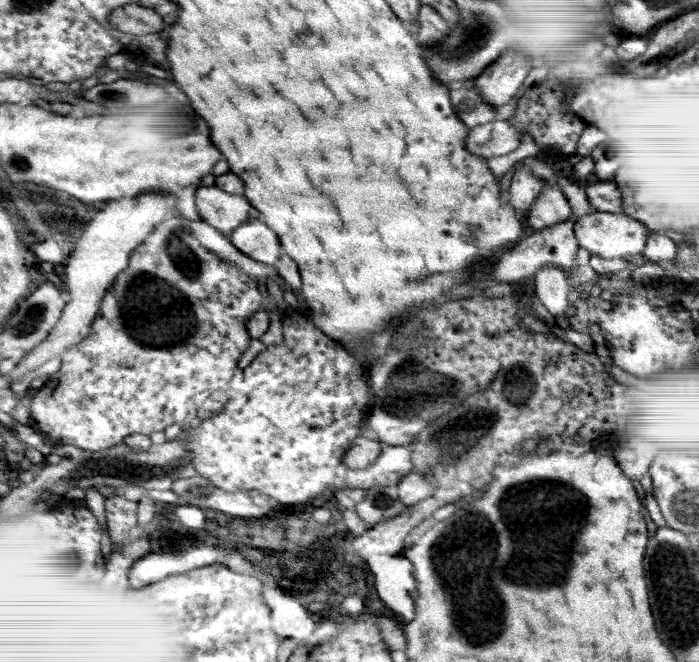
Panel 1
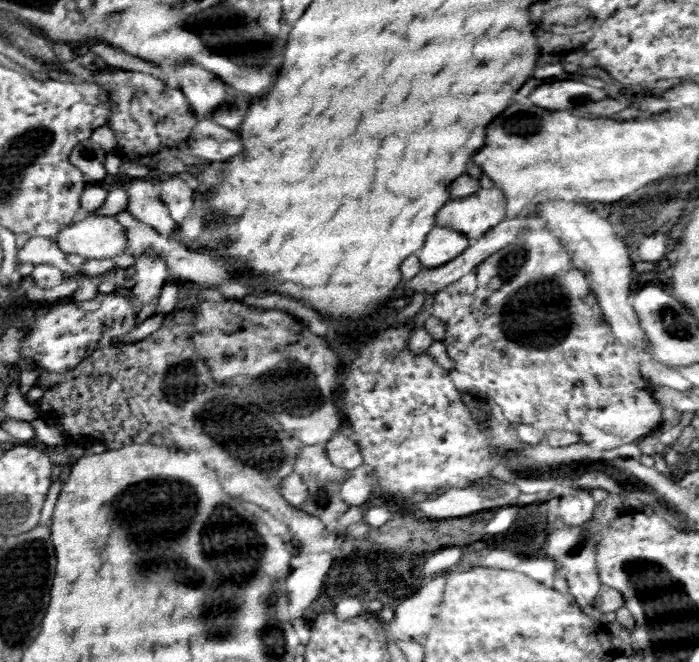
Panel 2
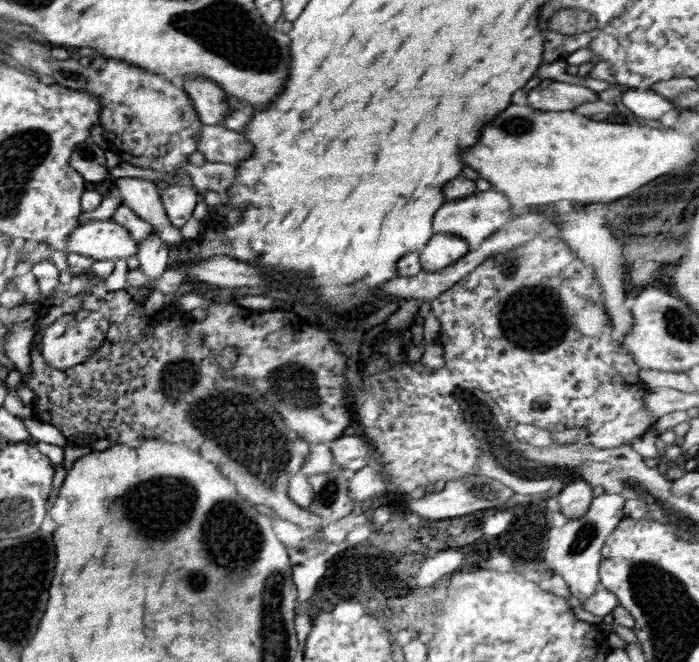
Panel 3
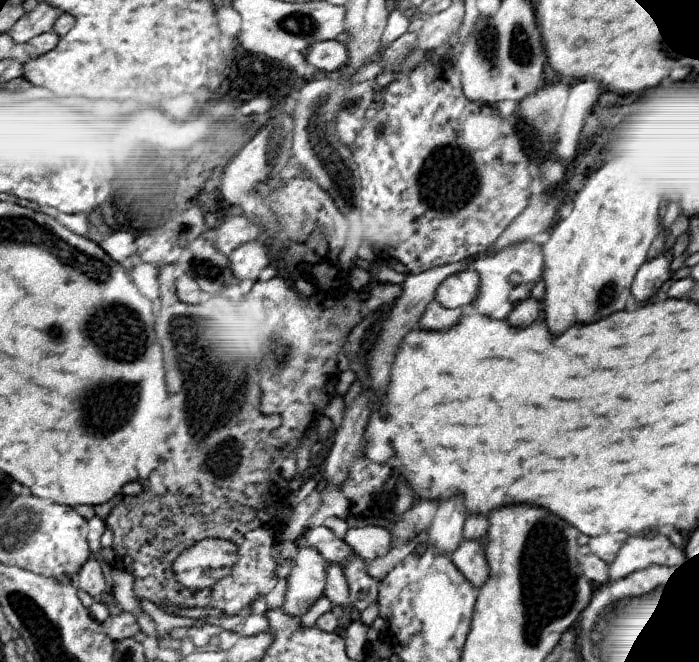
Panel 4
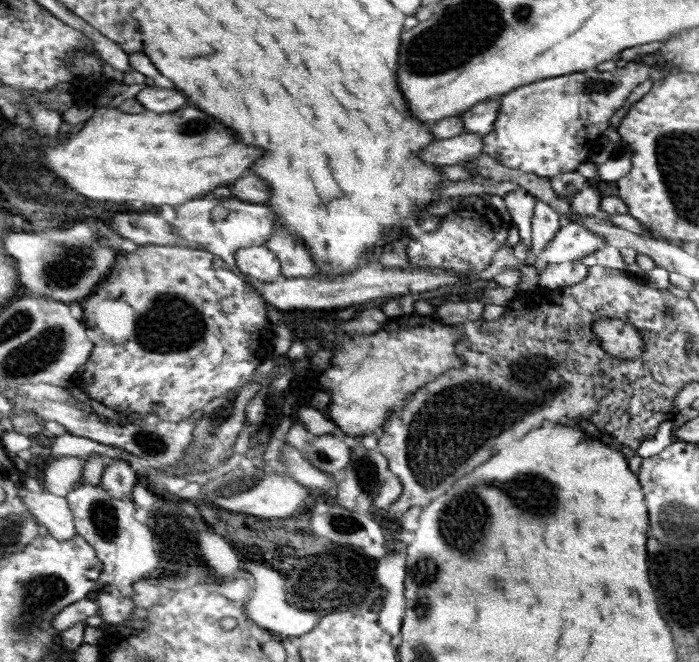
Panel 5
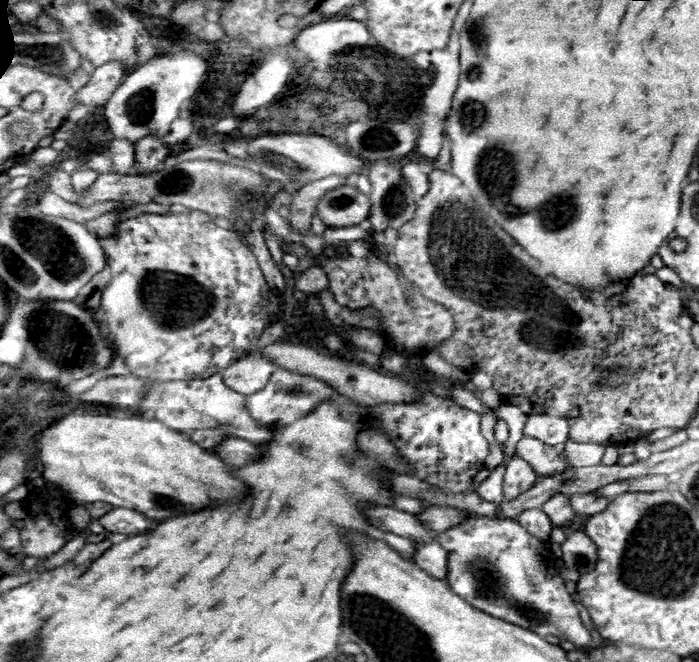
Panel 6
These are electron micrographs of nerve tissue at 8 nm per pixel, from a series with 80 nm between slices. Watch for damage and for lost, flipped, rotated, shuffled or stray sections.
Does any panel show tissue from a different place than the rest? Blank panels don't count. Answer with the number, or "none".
none

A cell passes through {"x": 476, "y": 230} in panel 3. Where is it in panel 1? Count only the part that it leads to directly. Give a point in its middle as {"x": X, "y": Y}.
{"x": 224, "y": 212}

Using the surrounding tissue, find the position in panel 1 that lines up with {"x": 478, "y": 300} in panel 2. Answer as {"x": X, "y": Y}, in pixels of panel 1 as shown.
{"x": 220, "y": 300}

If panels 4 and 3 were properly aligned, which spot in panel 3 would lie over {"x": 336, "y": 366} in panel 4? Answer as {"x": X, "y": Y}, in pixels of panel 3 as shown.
{"x": 313, "y": 324}

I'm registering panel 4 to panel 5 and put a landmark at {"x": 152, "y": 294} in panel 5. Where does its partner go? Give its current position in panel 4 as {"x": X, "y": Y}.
{"x": 480, "y": 180}

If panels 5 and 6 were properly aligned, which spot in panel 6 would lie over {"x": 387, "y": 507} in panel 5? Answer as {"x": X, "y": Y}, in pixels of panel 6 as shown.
{"x": 422, "y": 166}

